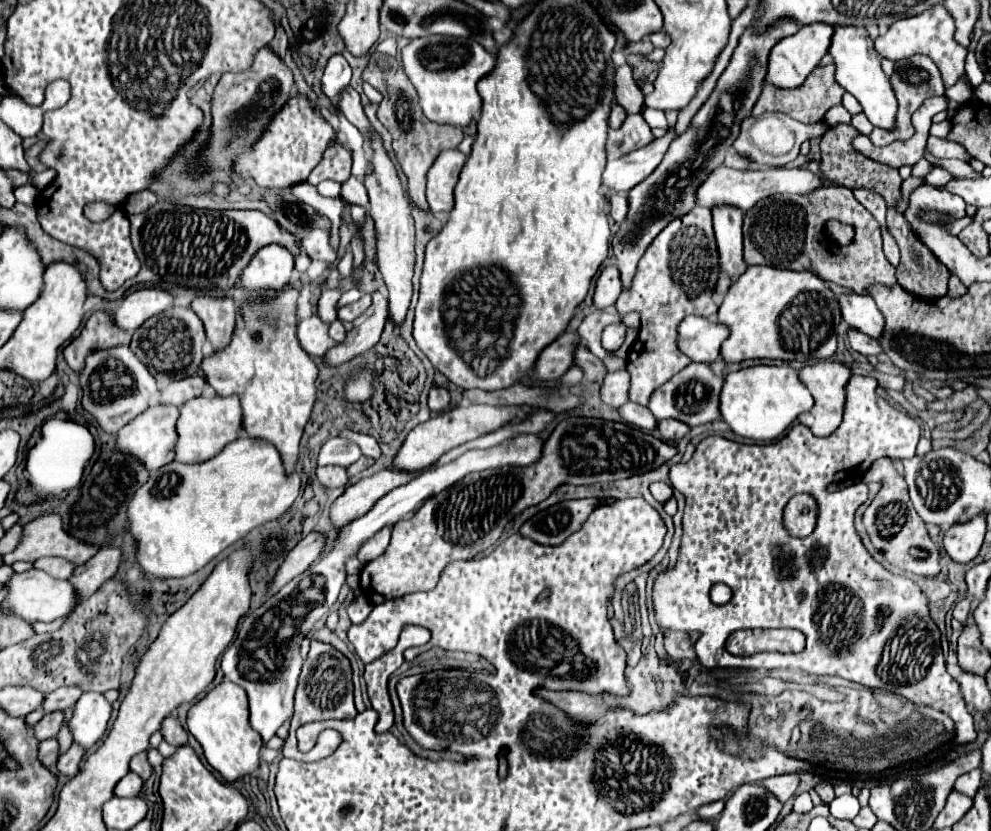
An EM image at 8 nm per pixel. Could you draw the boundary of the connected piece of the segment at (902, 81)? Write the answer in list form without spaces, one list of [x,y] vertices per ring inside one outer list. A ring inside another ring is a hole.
[[[916,54],[916,56],[910,56],[910,58],[904,58],[904,60],[898,60],[894,64],[894,74],[890,76],[890,86],[896,94],[896,100],[898,100],[898,114],[896,114],[896,126],[894,130],[880,130],[880,128],[874,128],[874,132],[870,134],[870,140],[874,146],[888,146],[896,140],[908,140],[912,138],[914,134],[914,128],[912,128],[912,122],[910,122],[910,116],[914,114],[914,110],[918,110],[918,106],[930,98],[930,96],[940,96],[944,94],[944,84],[942,84],[942,78],[940,78],[940,72],[936,68],[936,64],[928,58],[928,56],[922,56],[922,54]]]

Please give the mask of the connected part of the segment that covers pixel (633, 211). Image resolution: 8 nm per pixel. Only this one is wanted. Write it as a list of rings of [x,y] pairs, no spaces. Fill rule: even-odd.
[[[782,18],[770,24],[766,26],[766,30],[756,30],[750,24],[740,36],[740,42],[732,54],[732,60],[728,68],[722,72],[722,76],[718,78],[714,92],[696,112],[688,130],[672,142],[660,166],[644,182],[640,182],[628,192],[630,210],[628,210],[626,222],[620,224],[616,236],[612,238],[612,250],[618,260],[618,270],[620,270],[620,280],[622,280],[624,290],[630,288],[632,278],[636,274],[638,260],[642,258],[652,238],[656,238],[656,234],[668,222],[672,222],[674,218],[694,208],[694,190],[698,188],[698,182],[702,182],[702,178],[706,178],[710,170],[718,168],[724,162],[726,150],[738,138],[742,118],[746,118],[752,112],[752,106],[758,100],[764,76],[766,76],[768,54],[772,46],[784,36],[798,32],[800,28],[802,26],[790,18]]]

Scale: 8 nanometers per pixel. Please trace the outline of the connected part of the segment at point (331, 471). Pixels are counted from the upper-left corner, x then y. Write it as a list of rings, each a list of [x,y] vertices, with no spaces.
[[[324,466],[324,468],[316,468],[316,478],[322,486],[326,488],[342,488],[348,482],[348,474],[346,468],[338,468],[338,466]]]

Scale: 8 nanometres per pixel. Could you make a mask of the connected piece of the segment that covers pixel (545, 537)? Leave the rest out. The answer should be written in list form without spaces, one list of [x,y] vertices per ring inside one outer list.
[[[596,498],[558,502],[524,522],[520,534],[538,544],[560,544],[572,532],[582,528],[586,518],[598,504],[600,500]]]

